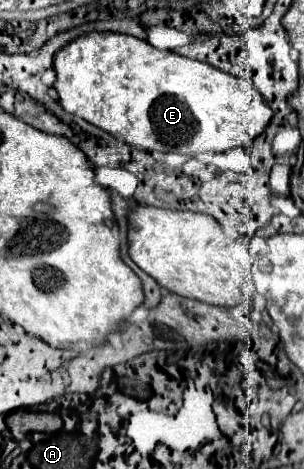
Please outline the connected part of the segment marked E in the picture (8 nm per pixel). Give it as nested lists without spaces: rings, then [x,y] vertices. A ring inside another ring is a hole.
[[[91,32],[69,42],[55,54],[55,90],[59,104],[73,116],[113,134],[145,152],[177,152],[195,156],[201,152],[227,152],[243,146],[251,148],[255,138],[265,132],[273,118],[273,110],[261,98],[247,78],[231,76],[205,62],[189,60],[169,50],[153,48],[147,40],[139,40],[113,32]]]

